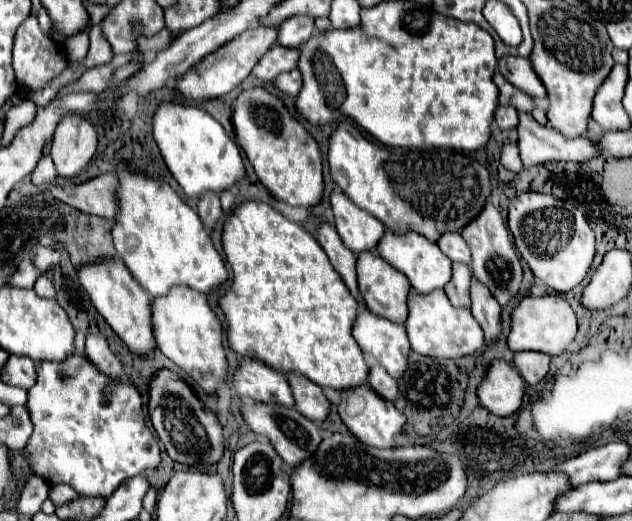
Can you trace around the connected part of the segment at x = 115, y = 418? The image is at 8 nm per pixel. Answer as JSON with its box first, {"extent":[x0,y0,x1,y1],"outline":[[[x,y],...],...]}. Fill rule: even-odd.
{"extent":[25,353,161,499],"outline":[[[73,353],[63,363],[51,363],[51,361],[39,363],[37,385],[29,389],[27,407],[35,429],[31,439],[27,441],[25,457],[29,459],[31,471],[37,477],[45,479],[49,485],[67,483],[79,495],[93,495],[107,499],[125,479],[131,479],[149,467],[155,469],[161,461],[157,439],[145,425],[143,401],[139,391],[127,381],[107,379],[87,359],[79,357],[77,353]],[[103,395],[109,397],[107,403]]]}

